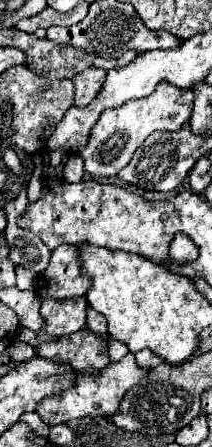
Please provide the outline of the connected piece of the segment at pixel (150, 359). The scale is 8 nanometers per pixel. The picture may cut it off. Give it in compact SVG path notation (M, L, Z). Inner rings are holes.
M148 349L136 353L136 361L138 361L138 365L144 367L144 369L154 369L154 367L158 367L158 365L162 363L162 359L160 359L158 355L154 355L152 351L148 351Z

